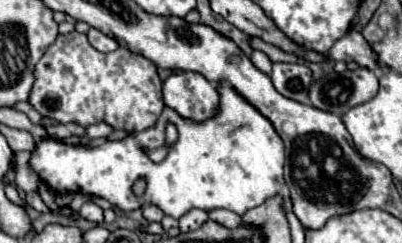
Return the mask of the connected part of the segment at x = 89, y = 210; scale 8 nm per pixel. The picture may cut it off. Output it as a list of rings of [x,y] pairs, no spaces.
[[[86,202],[82,205],[81,210],[78,210],[80,216],[95,224],[102,224],[104,222],[104,211],[94,202]]]

